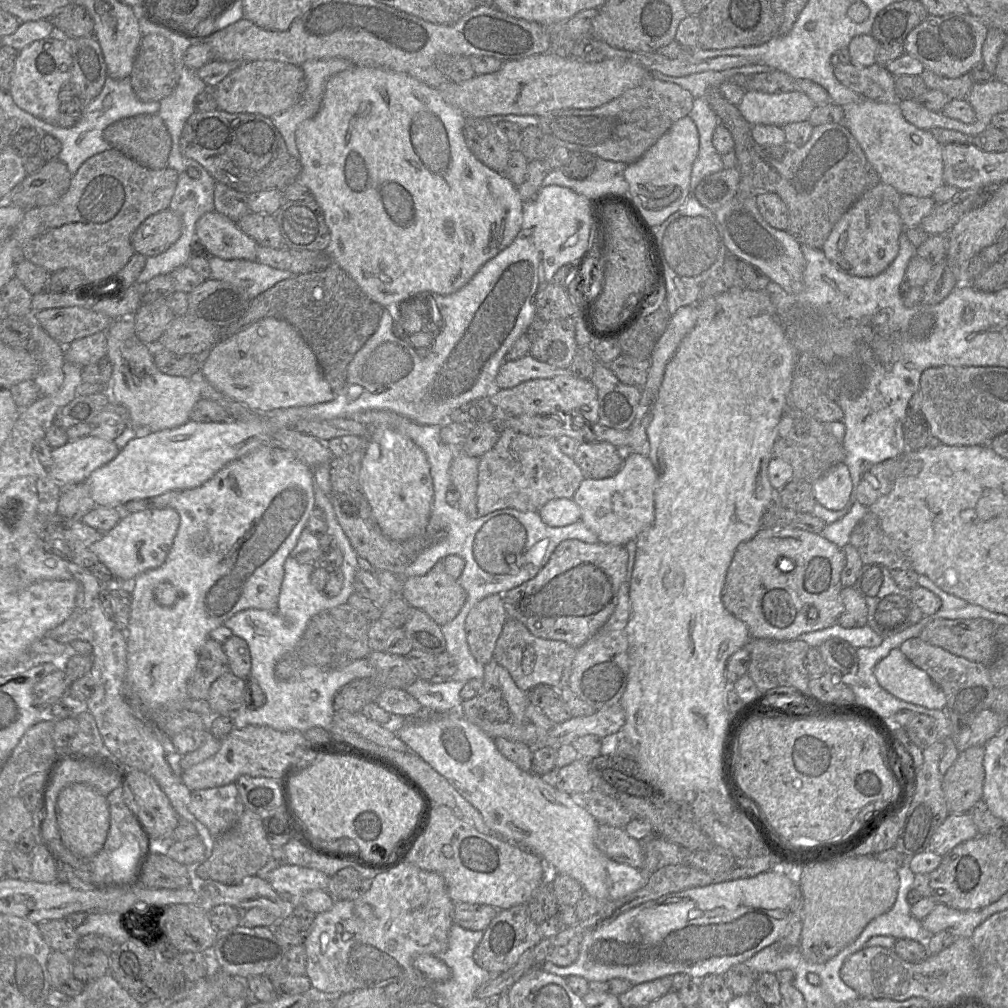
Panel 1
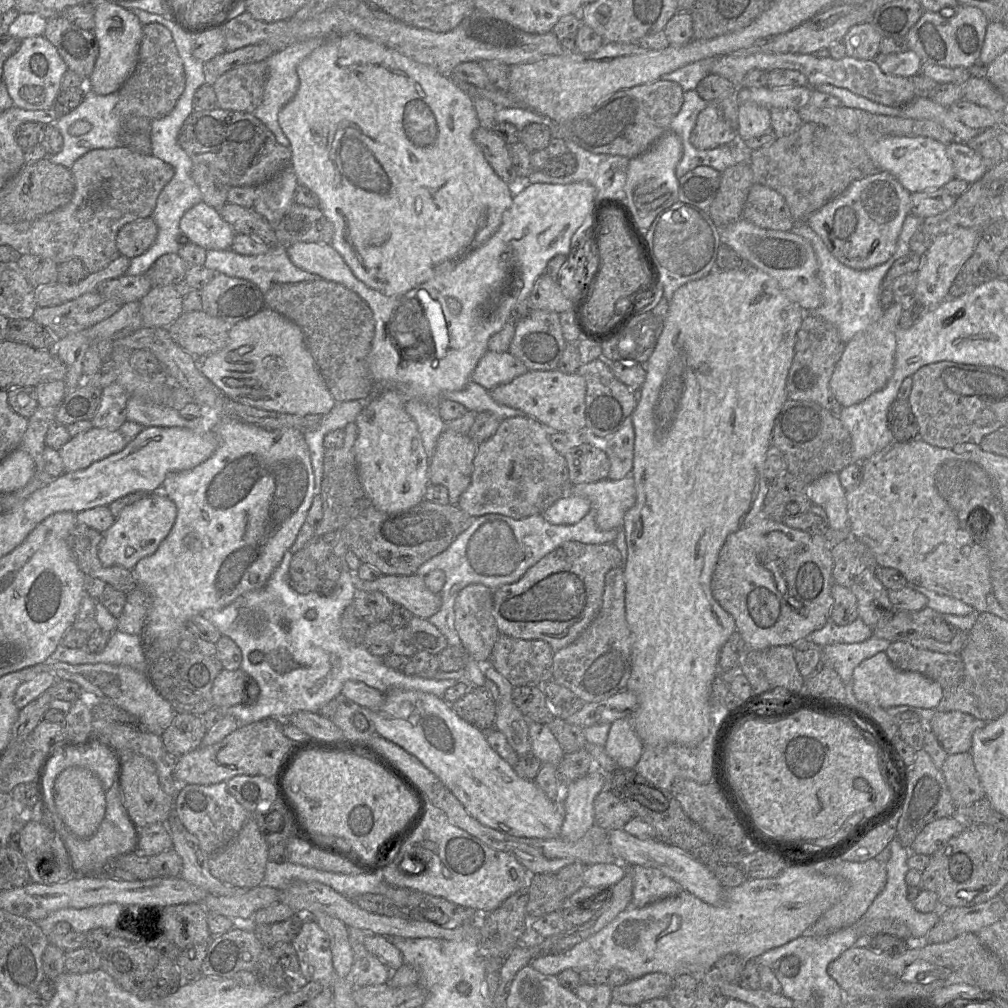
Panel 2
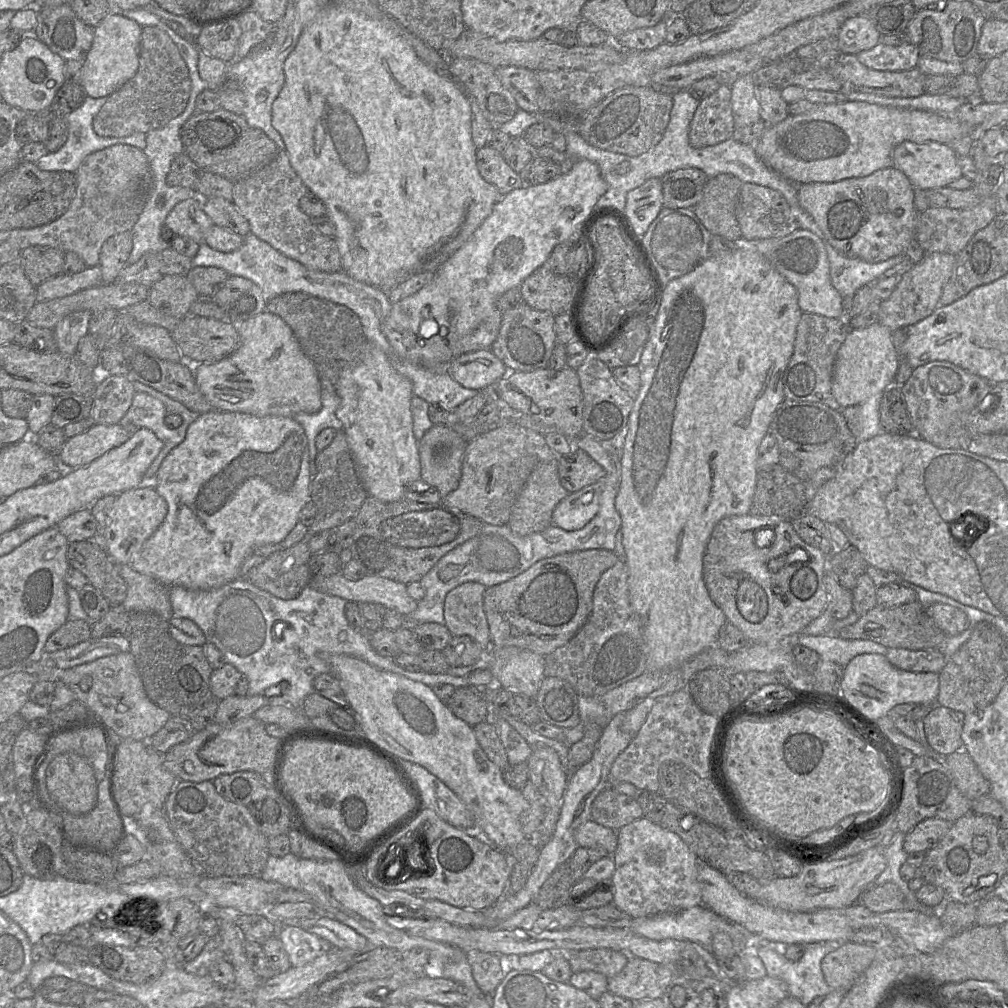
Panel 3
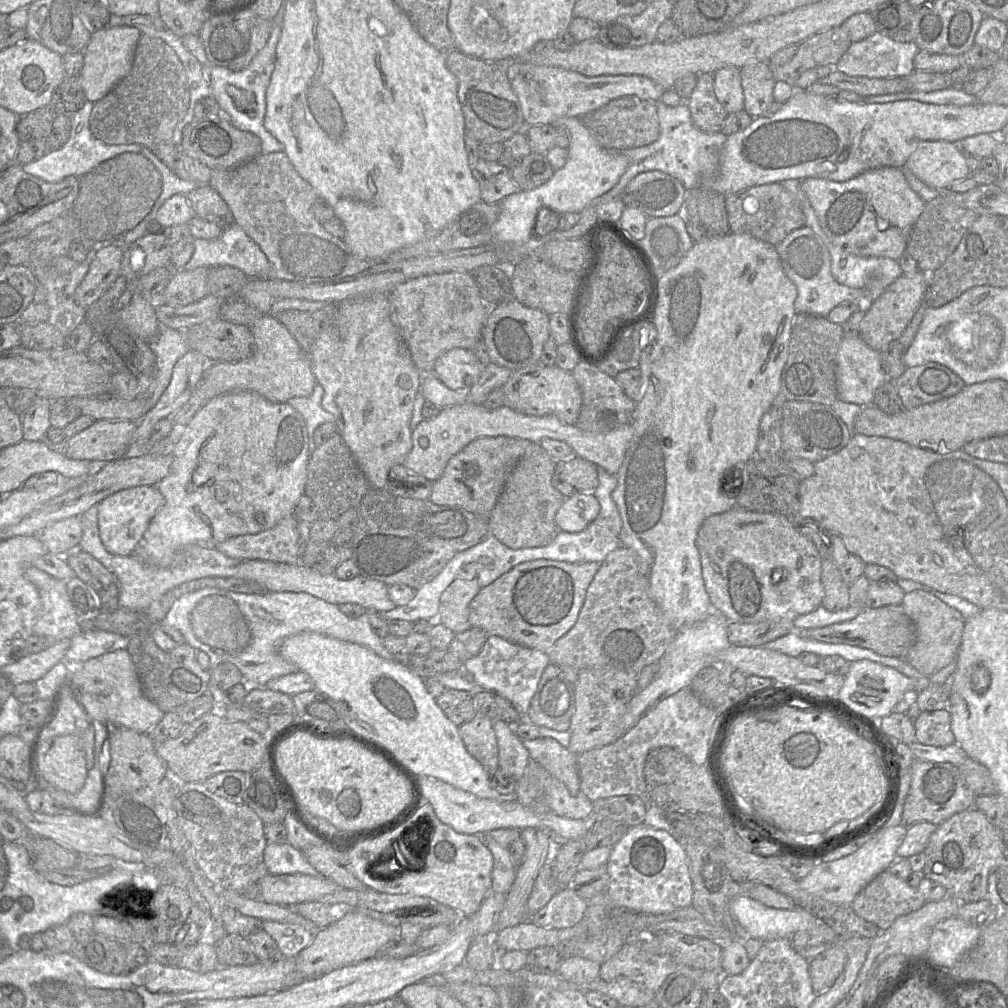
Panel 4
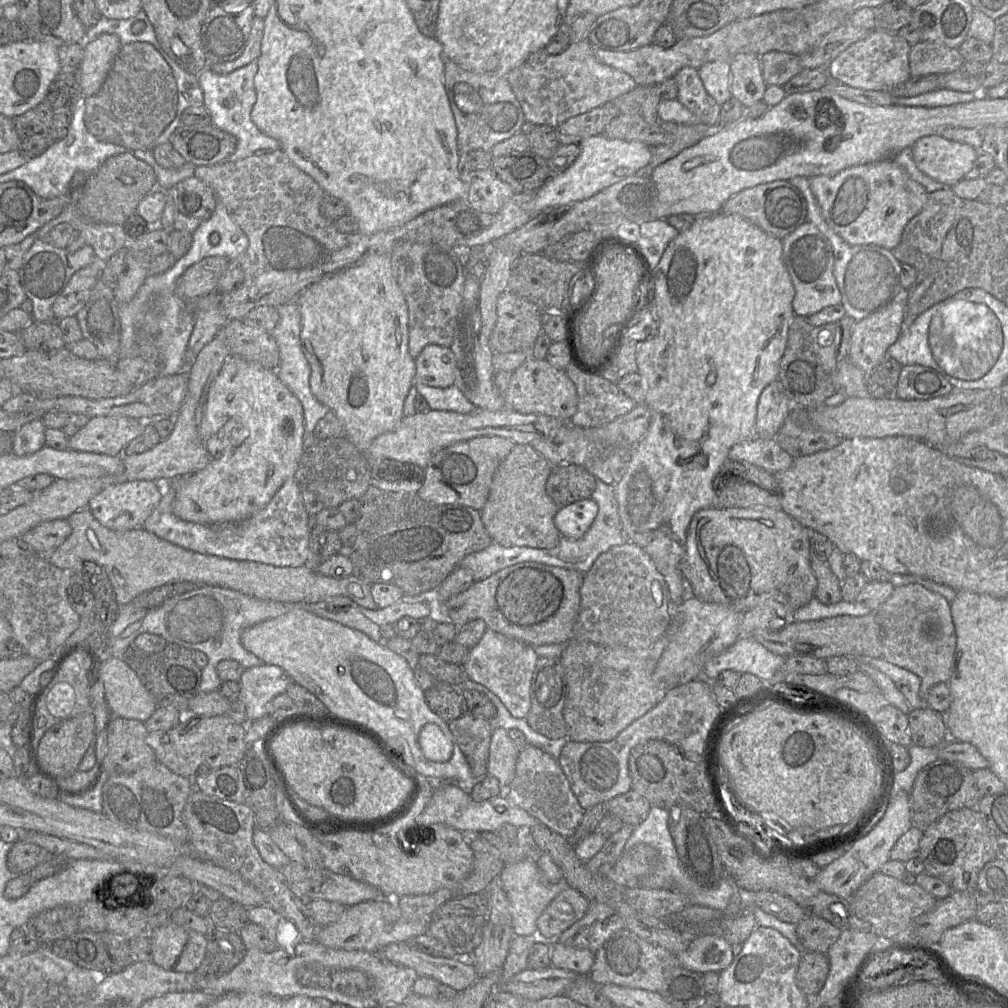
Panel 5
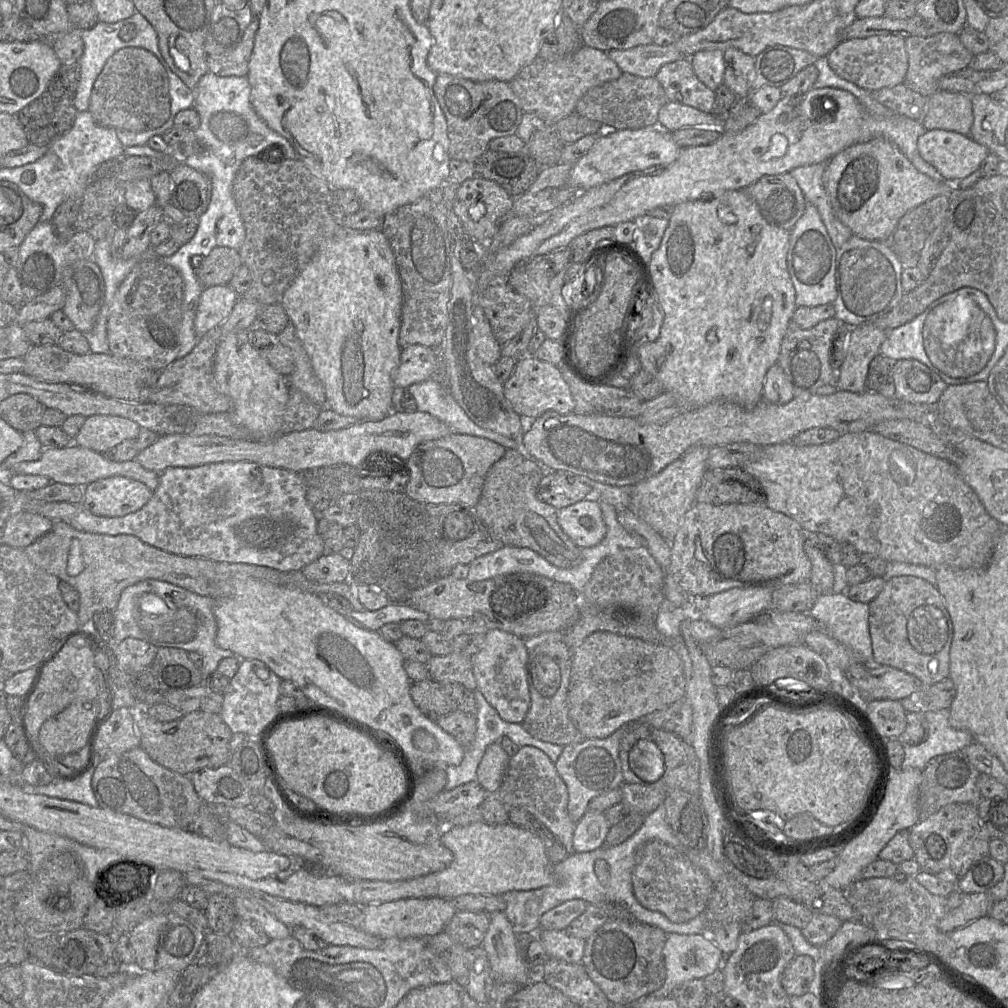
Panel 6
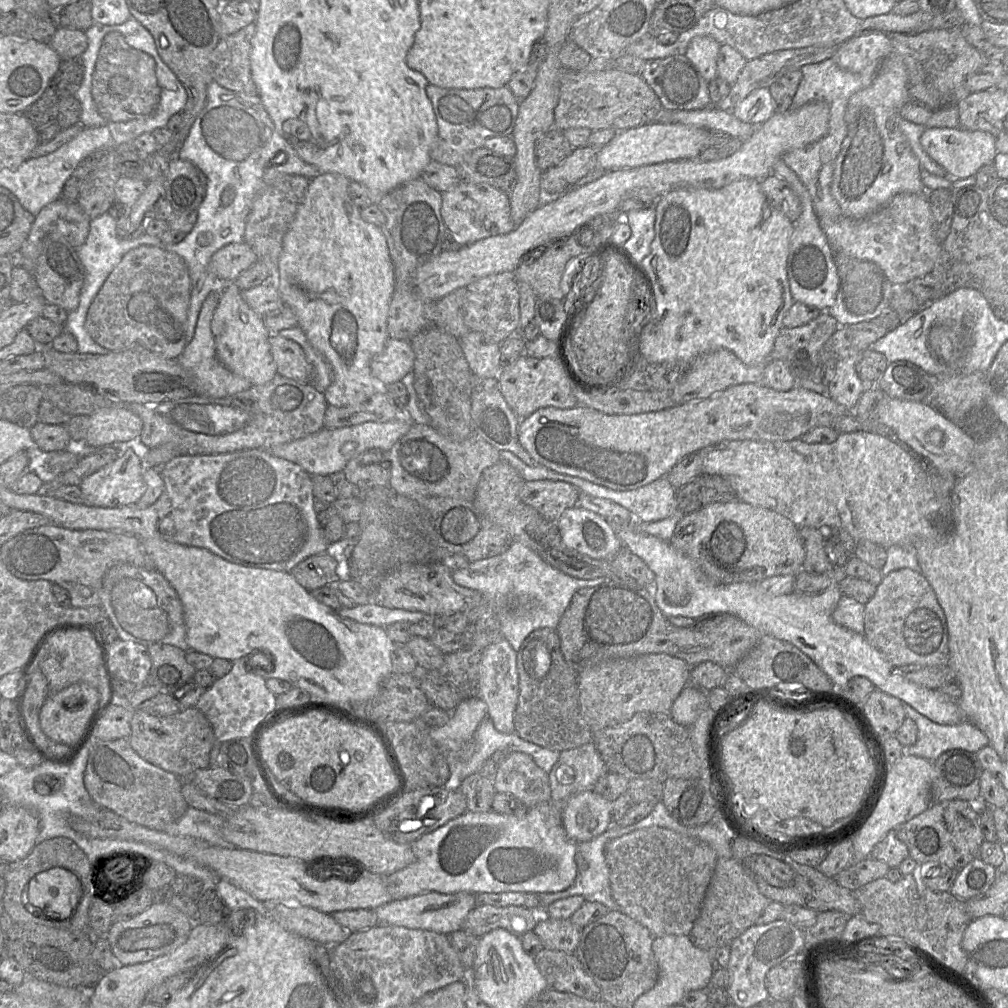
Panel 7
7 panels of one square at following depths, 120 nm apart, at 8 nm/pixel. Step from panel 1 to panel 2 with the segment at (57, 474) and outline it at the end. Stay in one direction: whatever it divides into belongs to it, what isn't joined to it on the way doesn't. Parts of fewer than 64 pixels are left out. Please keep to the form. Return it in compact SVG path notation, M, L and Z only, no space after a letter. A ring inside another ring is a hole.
M92 427L71 437L58 452L65 472L73 472L121 451L127 443L119 430Z

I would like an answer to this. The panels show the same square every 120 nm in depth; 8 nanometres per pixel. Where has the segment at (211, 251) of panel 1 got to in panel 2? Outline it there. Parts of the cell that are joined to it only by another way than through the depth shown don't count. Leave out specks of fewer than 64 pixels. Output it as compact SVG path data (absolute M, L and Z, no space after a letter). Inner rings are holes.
M200 202L187 210L179 224L182 235L189 243L208 250L229 250L235 232L219 212Z

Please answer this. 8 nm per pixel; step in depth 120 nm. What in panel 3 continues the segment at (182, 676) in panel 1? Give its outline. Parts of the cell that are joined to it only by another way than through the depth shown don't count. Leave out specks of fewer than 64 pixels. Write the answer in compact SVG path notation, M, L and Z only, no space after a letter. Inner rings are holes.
M212 410L199 414L188 426L184 440L165 457L153 479L152 485L166 501L167 514L158 529L132 555L130 559L131 567L168 587L181 586L194 590L218 588L240 577L242 565L253 555L256 547L265 544L280 544L297 524L302 508L311 500L308 439L303 427L294 417L260 417L241 412Z

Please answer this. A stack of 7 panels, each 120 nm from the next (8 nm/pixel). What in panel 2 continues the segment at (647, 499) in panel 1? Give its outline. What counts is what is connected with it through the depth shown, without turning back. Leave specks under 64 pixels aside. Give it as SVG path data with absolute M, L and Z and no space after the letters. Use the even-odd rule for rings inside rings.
M632 475L620 480L603 479L571 486L572 495L587 498L595 511L595 522L601 530L622 528L625 513L636 502Z

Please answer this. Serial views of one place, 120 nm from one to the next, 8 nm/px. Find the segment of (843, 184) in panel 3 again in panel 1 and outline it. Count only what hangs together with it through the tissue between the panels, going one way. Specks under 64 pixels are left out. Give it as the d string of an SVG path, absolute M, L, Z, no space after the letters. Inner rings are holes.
M883 182L867 191L836 223L822 250L839 269L857 277L874 277L885 271L899 251L904 225L899 214L901 194Z

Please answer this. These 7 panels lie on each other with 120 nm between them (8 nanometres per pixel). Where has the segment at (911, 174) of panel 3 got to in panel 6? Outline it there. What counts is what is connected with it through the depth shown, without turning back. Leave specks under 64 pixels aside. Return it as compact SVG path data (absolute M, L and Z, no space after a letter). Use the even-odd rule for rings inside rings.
M933 129L926 130L917 140L921 157L934 166L945 180L967 177L978 170L989 150L969 135Z

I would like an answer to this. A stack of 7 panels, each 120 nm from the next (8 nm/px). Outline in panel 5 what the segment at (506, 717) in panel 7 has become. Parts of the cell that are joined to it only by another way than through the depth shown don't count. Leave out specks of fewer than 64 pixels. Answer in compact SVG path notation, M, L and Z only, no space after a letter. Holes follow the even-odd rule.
M487 628L481 640L470 649L464 669L472 680L497 696L515 718L526 718L531 706L531 681L539 656L533 646Z

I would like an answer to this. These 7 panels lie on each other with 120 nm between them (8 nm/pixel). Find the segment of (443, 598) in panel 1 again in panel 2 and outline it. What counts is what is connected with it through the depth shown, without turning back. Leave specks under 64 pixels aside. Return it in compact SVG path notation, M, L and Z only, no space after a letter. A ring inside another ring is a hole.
M417 574L382 575L373 581L358 580L357 593L378 591L393 604L401 605L413 616L428 619L437 613L442 600L439 594L431 592L425 584L424 577Z

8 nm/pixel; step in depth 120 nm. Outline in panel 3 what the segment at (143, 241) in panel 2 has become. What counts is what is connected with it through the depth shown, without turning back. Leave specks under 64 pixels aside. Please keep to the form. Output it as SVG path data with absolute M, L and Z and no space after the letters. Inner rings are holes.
M131 231L110 237L102 246L99 266L102 271L102 284L115 283L120 271L126 266L133 248Z

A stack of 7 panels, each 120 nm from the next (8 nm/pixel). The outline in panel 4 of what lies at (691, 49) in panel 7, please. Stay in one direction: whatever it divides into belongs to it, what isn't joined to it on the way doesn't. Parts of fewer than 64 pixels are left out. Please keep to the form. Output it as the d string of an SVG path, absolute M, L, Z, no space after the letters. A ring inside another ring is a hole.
M723 67L713 74L714 93L727 114L744 110L744 93L740 68Z

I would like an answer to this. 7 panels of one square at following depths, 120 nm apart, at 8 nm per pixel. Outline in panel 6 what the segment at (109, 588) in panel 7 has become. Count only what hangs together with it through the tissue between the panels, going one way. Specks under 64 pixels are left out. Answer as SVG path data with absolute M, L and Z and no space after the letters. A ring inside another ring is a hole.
M156 579L138 582L123 590L114 610L112 645L126 638L146 641L156 647L181 648L203 657L202 682L217 670L220 661L235 657L230 650L216 644L217 623L214 616L215 600L201 596L182 587Z

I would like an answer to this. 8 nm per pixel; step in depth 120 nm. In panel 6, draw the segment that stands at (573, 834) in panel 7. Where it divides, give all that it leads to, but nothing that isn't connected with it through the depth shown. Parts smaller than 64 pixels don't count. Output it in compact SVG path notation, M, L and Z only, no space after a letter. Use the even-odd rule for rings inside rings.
M587 810L581 819L576 822L572 850L588 852L602 847L610 827L604 812Z

